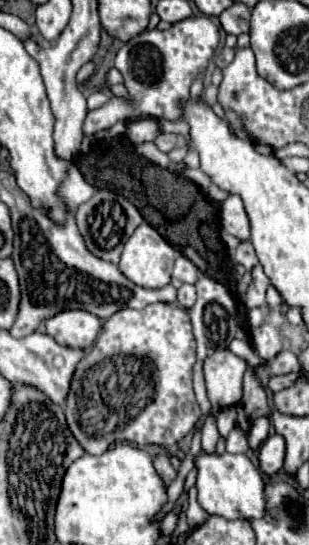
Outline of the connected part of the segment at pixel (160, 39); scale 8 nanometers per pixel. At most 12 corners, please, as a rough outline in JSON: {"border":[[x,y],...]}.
{"border":[[206,16],[146,30],[118,50],[128,94],[90,110],[84,134],[120,120],[182,120],[218,48]]}

